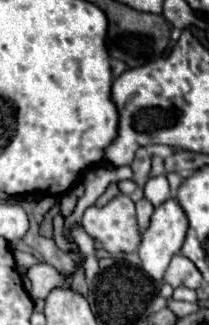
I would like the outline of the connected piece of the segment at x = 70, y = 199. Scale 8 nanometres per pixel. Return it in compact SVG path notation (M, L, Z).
M73 190L65 192L65 194L61 196L61 214L63 214L63 216L71 216L73 210L75 210L75 204L77 204L77 196L73 194Z

